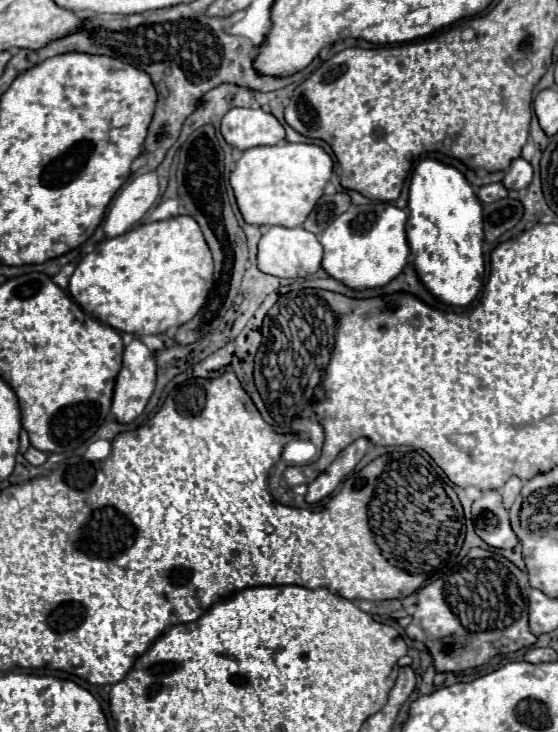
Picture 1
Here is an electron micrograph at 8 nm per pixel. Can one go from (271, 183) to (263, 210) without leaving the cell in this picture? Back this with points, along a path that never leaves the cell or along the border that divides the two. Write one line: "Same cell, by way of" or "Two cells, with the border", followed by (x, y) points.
Same cell, by way of (268, 197)

